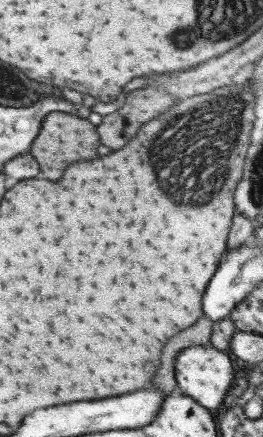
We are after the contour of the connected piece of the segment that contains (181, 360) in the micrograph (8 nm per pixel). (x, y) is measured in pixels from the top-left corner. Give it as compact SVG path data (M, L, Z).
M210 344L184 349L178 355L178 363L174 367L176 367L177 391L212 412L222 406L235 381L230 357L224 350L218 350Z

